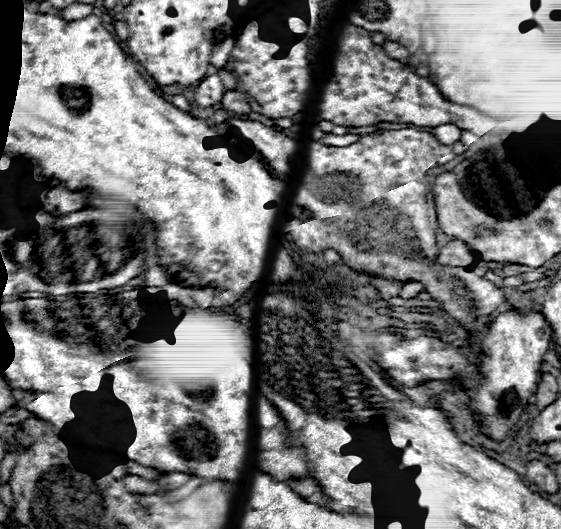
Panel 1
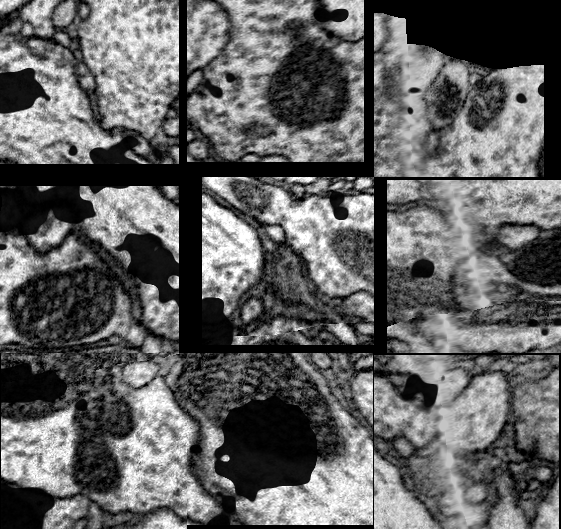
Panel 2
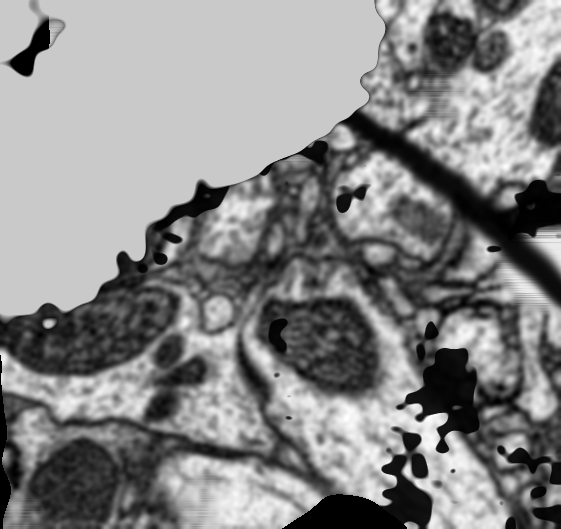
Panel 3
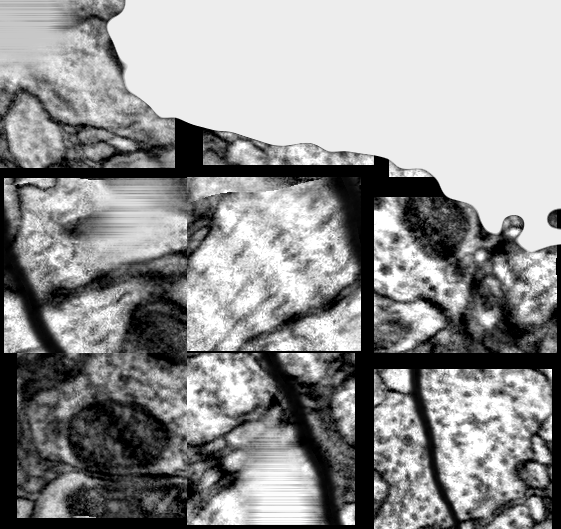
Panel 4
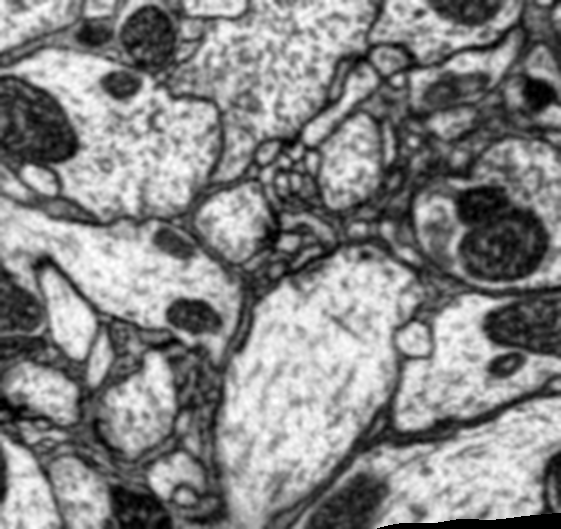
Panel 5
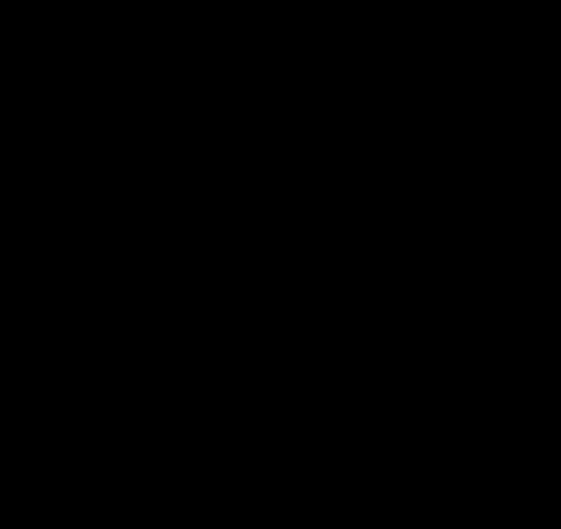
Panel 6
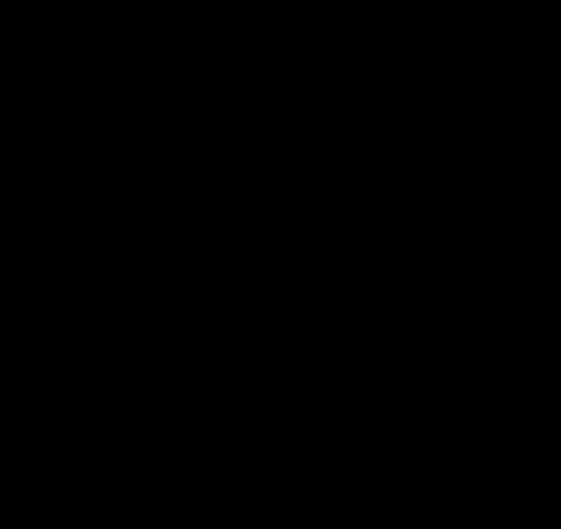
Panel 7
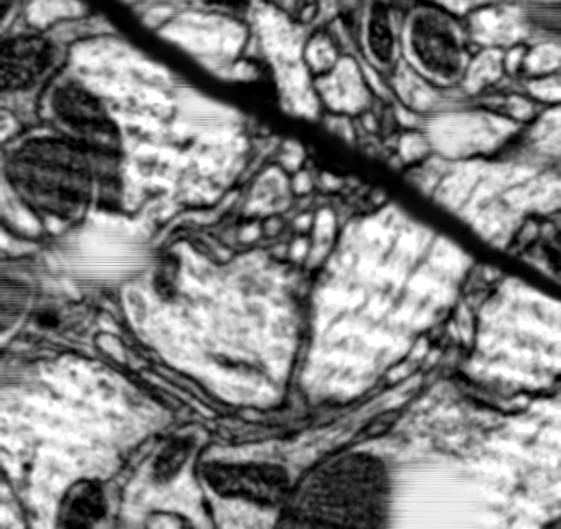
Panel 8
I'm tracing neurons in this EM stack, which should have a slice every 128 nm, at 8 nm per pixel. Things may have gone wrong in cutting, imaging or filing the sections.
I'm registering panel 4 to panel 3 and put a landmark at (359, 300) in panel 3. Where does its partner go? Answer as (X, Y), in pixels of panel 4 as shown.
(237, 490)

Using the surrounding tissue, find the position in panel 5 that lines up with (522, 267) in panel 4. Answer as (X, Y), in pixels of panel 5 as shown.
(560, 20)

